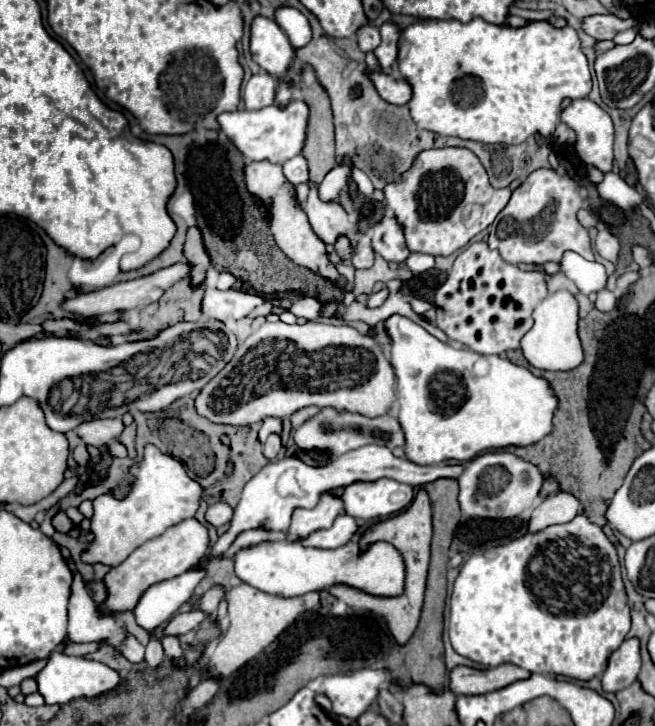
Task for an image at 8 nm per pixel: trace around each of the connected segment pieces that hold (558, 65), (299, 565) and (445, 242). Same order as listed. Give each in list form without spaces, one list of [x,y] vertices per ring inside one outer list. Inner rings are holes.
[[[474,18],[466,24],[458,22],[458,20],[422,20],[422,22],[412,24],[406,30],[402,30],[398,48],[400,48],[400,52],[398,52],[400,72],[412,86],[412,100],[408,104],[410,114],[420,128],[430,130],[434,134],[442,134],[442,136],[458,136],[464,140],[482,142],[482,144],[522,144],[532,134],[552,136],[554,128],[558,124],[558,112],[560,112],[562,100],[564,98],[572,98],[572,100],[586,98],[588,92],[592,90],[590,68],[588,68],[586,56],[580,50],[580,40],[578,40],[576,30],[574,28],[554,28],[548,22],[528,22],[528,26],[524,26],[524,28],[510,28],[510,26],[488,24],[482,18]]]
[[[262,542],[254,548],[240,550],[234,558],[234,568],[242,582],[282,598],[320,592],[336,584],[360,588],[360,592],[368,592],[370,596],[402,596],[406,578],[404,558],[388,542],[374,542],[366,550],[360,550],[358,542],[348,542],[336,550],[306,548],[298,542]]]
[[[438,148],[422,152],[400,182],[388,184],[384,196],[404,226],[410,252],[448,256],[468,244],[472,236],[488,228],[508,202],[508,188],[496,190],[488,182],[474,152],[466,148]]]

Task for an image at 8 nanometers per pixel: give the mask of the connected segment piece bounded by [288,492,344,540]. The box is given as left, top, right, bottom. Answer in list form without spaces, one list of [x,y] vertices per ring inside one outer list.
[[[324,492],[324,496],[320,496],[320,502],[316,504],[316,508],[312,508],[312,510],[296,508],[296,512],[292,514],[292,524],[288,528],[288,540],[298,540],[298,538],[308,536],[314,530],[330,528],[334,518],[338,514],[342,514],[342,510],[344,510],[342,498],[334,496],[332,492]]]

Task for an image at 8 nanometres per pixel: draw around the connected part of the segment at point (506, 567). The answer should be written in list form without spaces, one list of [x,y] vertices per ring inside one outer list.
[[[578,514],[574,520],[566,524],[554,524],[548,526],[536,534],[524,534],[522,538],[516,538],[504,546],[496,546],[492,550],[486,550],[482,554],[472,556],[460,566],[460,574],[454,582],[452,598],[450,598],[450,642],[452,648],[460,654],[466,656],[482,666],[500,666],[504,662],[516,664],[528,672],[538,672],[538,674],[564,674],[574,680],[590,680],[592,676],[604,672],[608,664],[608,656],[622,644],[630,630],[630,608],[628,608],[628,598],[624,592],[622,576],[620,576],[620,562],[616,556],[614,544],[606,538],[600,526],[592,524],[584,514]]]

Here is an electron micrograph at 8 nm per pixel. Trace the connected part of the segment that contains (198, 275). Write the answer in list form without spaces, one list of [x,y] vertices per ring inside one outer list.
[[[196,226],[188,230],[186,244],[184,244],[184,256],[186,256],[186,260],[192,264],[192,282],[194,282],[194,284],[204,282],[206,268],[208,268],[208,264],[210,264],[210,256],[208,256],[208,252],[206,252],[202,234],[200,234],[200,230],[198,230]]]

